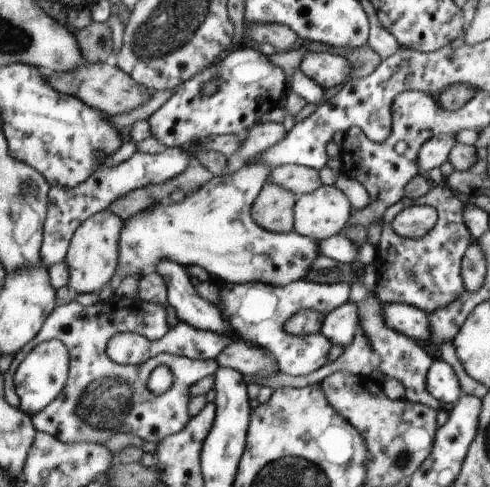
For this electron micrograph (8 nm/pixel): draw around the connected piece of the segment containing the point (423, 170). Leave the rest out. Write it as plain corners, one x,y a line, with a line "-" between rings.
440,133
421,144
416,155
416,168
419,175
426,176
433,168
448,160
449,152
455,144
453,133

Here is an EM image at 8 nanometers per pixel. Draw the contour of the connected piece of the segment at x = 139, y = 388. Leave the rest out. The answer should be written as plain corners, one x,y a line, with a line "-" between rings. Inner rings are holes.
112,298
98,301
89,307
80,306
75,300
63,305
55,306
48,319
41,326
40,333
28,342
23,353
29,353
33,346
50,339
58,339
68,351
68,374
61,393
47,404
43,410
32,416
32,426
36,431
51,435
61,443
88,443
105,445
112,435
119,431
138,436
144,442
159,443
166,437
178,434
190,422
187,406
190,399
190,390
193,385
204,378
212,376
219,368
214,360
194,360
177,357
168,353
160,353
150,360
137,365
117,365
105,355
104,346
111,336
116,333
136,333
146,340
155,341
162,338
169,329
167,325
166,304
145,303
136,298
-
157,366
167,366
172,373
174,384
165,394
153,395
147,381

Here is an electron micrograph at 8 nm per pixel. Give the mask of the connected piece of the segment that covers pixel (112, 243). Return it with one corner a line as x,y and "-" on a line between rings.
104,209
86,219
68,243
64,264
68,268
68,288
76,295
95,293
104,288
117,270
118,242
123,220

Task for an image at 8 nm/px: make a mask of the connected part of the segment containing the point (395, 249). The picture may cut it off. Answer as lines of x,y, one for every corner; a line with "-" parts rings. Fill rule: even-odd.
441,184
430,188
426,195
417,199
402,196
386,209
380,240
377,246
376,282
372,289
378,302
387,304
405,304
433,313
448,306
460,298
466,288
463,282
463,259
471,234
461,218
463,204
451,194
451,190
441,188
-
413,206
429,206
435,210
435,225
420,238
404,238
391,228
391,221
404,209

